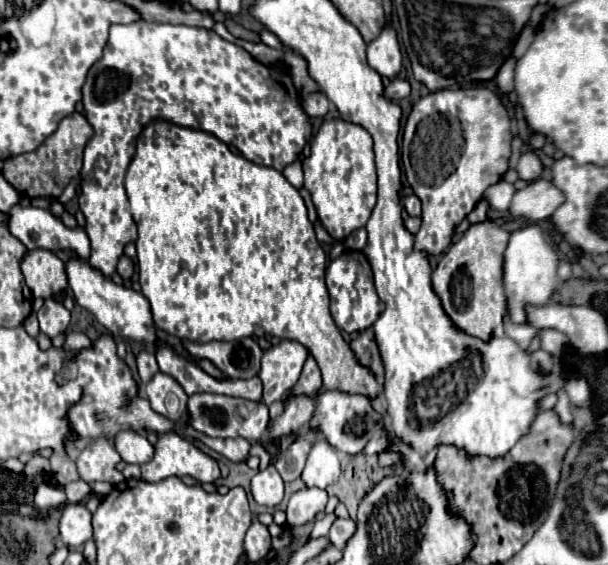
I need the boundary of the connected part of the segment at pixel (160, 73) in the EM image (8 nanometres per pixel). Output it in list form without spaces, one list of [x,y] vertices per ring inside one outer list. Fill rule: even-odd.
[[[137,20],[127,26],[111,26],[103,58],[95,62],[87,74],[87,82],[83,86],[83,106],[95,136],[89,140],[83,152],[78,204],[85,214],[85,232],[91,240],[89,264],[101,270],[107,278],[115,272],[117,260],[123,256],[123,248],[137,240],[137,224],[129,212],[129,200],[123,182],[127,166],[133,160],[133,152],[137,150],[137,136],[149,122],[167,120],[183,128],[209,132],[221,142],[235,146],[235,150],[247,160],[271,166],[275,170],[283,170],[299,160],[299,154],[313,136],[311,120],[305,116],[297,88],[285,70],[265,66],[247,50],[223,40],[213,30],[195,26],[173,26],[147,20]]]

